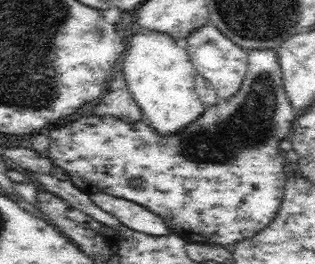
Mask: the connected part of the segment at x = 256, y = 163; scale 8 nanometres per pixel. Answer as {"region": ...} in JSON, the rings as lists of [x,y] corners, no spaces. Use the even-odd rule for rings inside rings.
{"region":[[[253,49],[248,53],[248,72],[244,76],[243,82],[237,91],[235,96],[229,98],[229,100],[219,100],[213,106],[205,107],[203,114],[179,132],[171,134],[171,136],[163,136],[159,134],[146,120],[139,122],[129,122],[123,120],[117,116],[97,116],[95,114],[91,116],[85,116],[85,118],[79,118],[77,122],[73,124],[57,124],[52,127],[48,132],[49,148],[47,150],[47,156],[55,166],[62,168],[68,179],[75,184],[79,190],[86,192],[88,195],[95,193],[109,193],[111,196],[117,198],[125,198],[147,207],[155,214],[159,215],[166,225],[172,230],[173,233],[177,233],[182,236],[187,242],[199,242],[207,244],[217,244],[227,246],[227,244],[236,244],[243,239],[247,239],[256,234],[256,232],[262,231],[268,226],[270,220],[273,220],[277,216],[277,211],[281,206],[283,200],[286,180],[290,175],[290,171],[283,166],[283,154],[280,149],[280,142],[289,138],[291,130],[295,124],[295,114],[293,113],[293,107],[287,98],[285,87],[283,86],[283,79],[281,76],[281,68],[279,59],[277,58],[276,49]],[[131,180],[140,180],[140,187],[131,187]]]}

